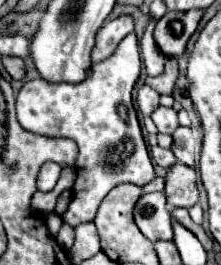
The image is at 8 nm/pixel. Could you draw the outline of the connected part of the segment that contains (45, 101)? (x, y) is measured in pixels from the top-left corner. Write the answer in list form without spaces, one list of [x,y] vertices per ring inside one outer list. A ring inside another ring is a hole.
[[[131,33],[119,43],[111,57],[93,65],[93,73],[87,81],[77,85],[49,85],[41,79],[35,79],[27,81],[17,95],[17,121],[23,129],[43,137],[67,137],[77,143],[77,179],[71,189],[71,203],[61,215],[61,219],[71,227],[93,221],[101,201],[115,185],[135,183],[143,187],[155,179],[155,171],[131,101],[131,91],[139,79],[139,71],[139,43],[135,33]]]

